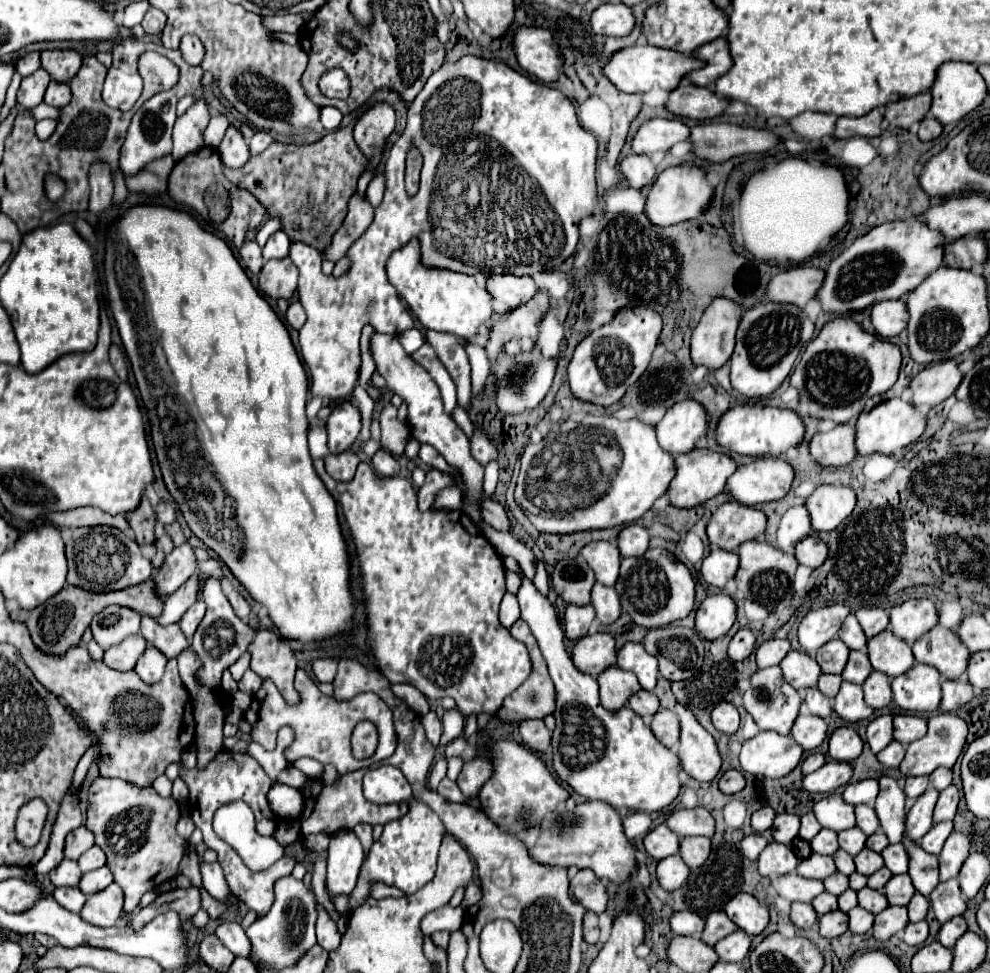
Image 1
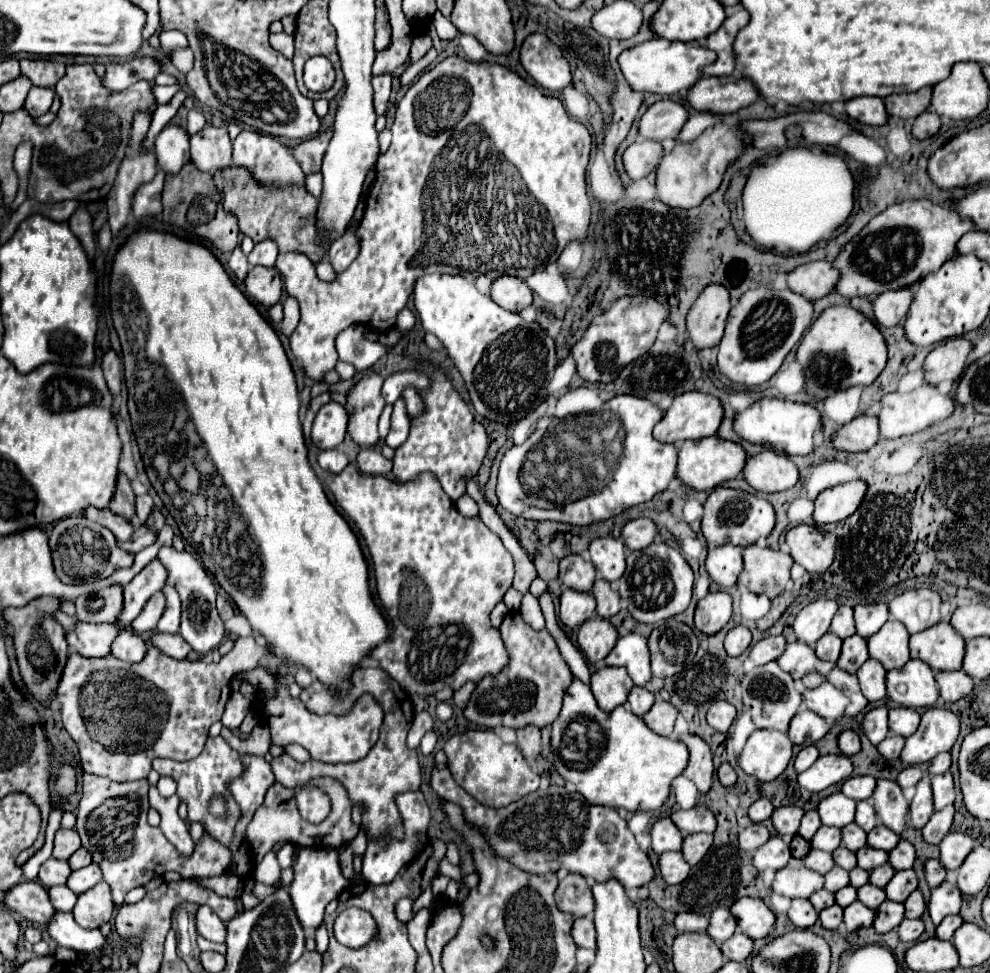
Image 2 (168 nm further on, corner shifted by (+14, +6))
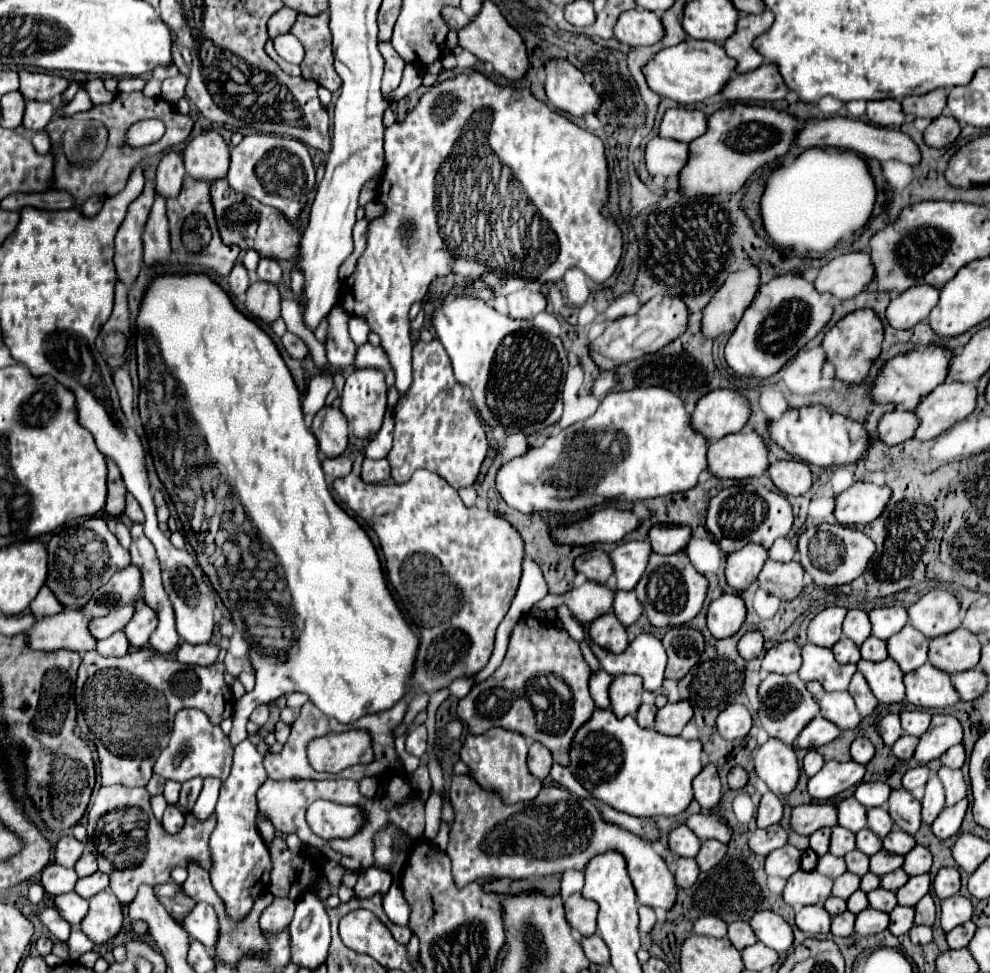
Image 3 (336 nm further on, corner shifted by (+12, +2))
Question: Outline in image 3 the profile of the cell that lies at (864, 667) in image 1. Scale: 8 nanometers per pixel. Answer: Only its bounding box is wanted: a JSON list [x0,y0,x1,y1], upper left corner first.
[860,636,886,662]

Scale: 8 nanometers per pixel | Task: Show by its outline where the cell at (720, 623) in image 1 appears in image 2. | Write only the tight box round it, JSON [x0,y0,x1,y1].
[696,592,732,634]

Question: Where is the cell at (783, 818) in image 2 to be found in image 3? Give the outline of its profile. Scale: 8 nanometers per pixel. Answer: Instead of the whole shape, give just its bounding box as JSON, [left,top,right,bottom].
[790,804,836,836]

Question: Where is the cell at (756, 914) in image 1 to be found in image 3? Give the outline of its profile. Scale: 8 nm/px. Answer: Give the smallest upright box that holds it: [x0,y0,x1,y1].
[750,910,794,952]

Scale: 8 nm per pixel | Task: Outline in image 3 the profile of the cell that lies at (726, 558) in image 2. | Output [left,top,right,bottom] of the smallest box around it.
[724,544,766,592]

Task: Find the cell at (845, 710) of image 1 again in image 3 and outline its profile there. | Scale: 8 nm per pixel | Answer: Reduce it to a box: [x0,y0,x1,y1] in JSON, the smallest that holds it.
[848,672,878,718]

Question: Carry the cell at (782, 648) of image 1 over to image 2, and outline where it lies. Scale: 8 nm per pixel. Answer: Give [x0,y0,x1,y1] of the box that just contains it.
[750,636,786,664]

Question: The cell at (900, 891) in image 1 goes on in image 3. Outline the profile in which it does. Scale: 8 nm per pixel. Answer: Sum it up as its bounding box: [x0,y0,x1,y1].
[896,874,930,906]

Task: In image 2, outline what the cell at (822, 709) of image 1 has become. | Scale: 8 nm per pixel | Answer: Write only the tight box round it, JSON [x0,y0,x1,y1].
[804,682,848,724]

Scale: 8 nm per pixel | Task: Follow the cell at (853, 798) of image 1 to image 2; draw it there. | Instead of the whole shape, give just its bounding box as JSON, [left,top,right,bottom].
[842,776,876,800]

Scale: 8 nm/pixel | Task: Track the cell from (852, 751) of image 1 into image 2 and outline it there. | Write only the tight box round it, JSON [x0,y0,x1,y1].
[838,730,860,756]

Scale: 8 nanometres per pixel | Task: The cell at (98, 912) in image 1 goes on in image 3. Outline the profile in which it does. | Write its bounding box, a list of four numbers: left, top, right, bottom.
[80,890,122,946]

